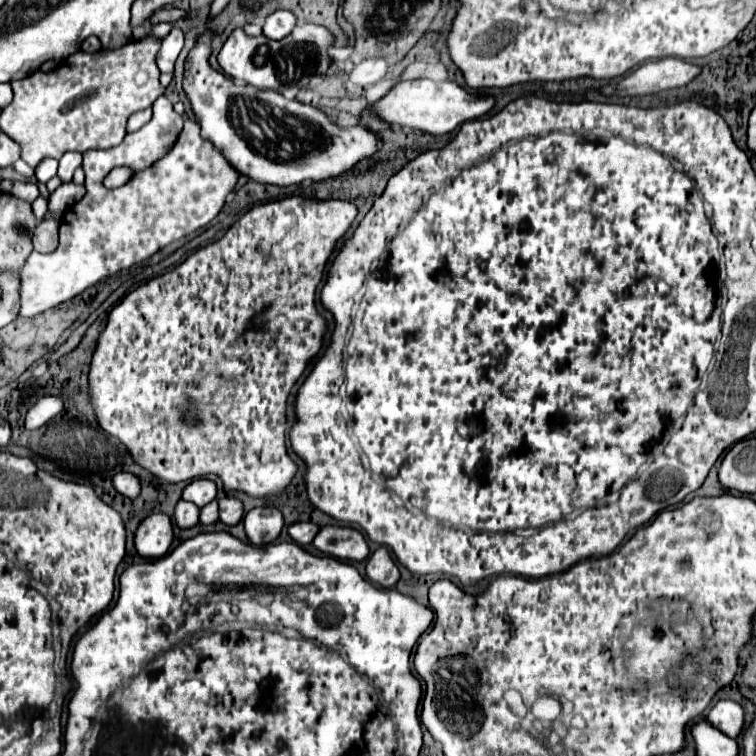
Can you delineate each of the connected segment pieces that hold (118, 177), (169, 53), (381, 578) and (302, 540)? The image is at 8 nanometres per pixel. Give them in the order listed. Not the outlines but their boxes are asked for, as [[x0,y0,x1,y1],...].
[[107,167,135,189],[157,29,183,73],[367,547,399,587],[289,523,319,545]]

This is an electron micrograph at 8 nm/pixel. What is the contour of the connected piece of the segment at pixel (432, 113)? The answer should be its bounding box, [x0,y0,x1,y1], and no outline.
[373,79,495,135]

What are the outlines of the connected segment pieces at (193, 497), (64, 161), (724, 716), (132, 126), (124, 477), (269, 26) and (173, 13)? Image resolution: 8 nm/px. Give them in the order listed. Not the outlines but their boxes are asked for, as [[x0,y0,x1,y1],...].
[[181,479,217,509],[57,153,81,181],[707,701,743,739],[129,109,151,131],[113,473,139,499],[263,9,297,39],[151,9,189,23]]

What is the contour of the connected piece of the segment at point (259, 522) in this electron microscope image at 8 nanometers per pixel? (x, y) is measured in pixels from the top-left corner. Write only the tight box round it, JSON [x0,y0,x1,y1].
[243,505,283,545]

